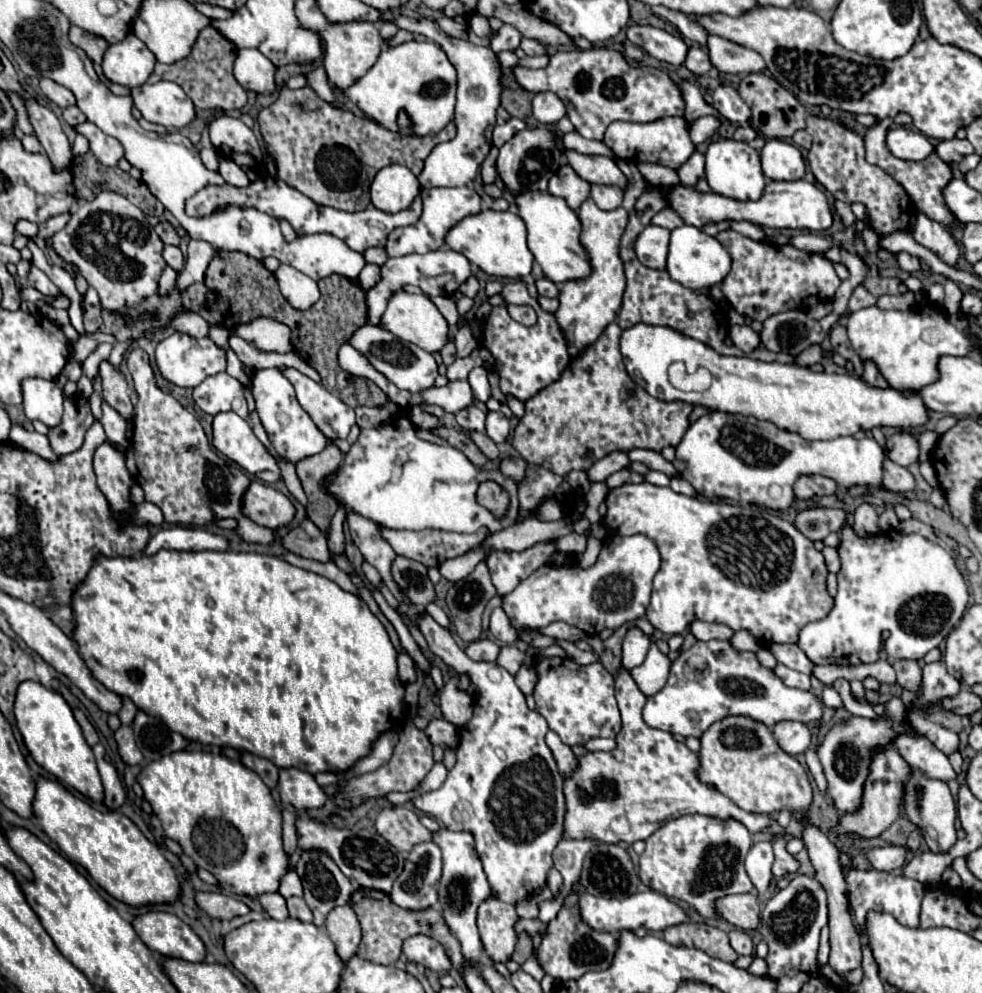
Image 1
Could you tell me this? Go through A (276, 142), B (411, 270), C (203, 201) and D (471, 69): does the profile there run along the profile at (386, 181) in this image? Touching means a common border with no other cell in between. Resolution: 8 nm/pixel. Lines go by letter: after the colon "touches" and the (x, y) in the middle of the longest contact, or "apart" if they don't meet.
A: touches (381, 169)
B: apart
C: touches (397, 211)
D: touches (418, 182)

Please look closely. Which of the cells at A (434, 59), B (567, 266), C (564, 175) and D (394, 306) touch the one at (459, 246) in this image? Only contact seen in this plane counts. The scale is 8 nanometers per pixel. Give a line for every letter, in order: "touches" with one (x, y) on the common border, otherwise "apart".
A: apart
B: touches (525, 233)
C: apart
D: apart

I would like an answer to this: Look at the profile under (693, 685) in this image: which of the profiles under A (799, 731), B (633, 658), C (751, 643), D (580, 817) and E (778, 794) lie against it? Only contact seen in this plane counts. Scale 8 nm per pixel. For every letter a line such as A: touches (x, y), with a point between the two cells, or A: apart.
A: touches (791, 719)
B: apart
C: touches (741, 649)
D: touches (650, 725)
E: touches (717, 721)

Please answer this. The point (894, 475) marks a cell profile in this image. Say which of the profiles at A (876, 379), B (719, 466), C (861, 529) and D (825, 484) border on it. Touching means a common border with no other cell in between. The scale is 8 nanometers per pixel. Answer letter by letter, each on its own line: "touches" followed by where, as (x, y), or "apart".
A: apart
B: touches (882, 474)
C: apart
D: apart

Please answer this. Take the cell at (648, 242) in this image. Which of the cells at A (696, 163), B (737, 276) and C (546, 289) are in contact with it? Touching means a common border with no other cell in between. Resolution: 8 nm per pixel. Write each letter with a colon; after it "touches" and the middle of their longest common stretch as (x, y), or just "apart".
A: apart
B: apart
C: apart

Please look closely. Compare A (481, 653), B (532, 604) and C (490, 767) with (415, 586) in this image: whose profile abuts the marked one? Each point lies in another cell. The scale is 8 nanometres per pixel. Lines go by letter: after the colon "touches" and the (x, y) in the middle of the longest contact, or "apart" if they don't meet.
A: apart
B: apart
C: touches (418, 616)

